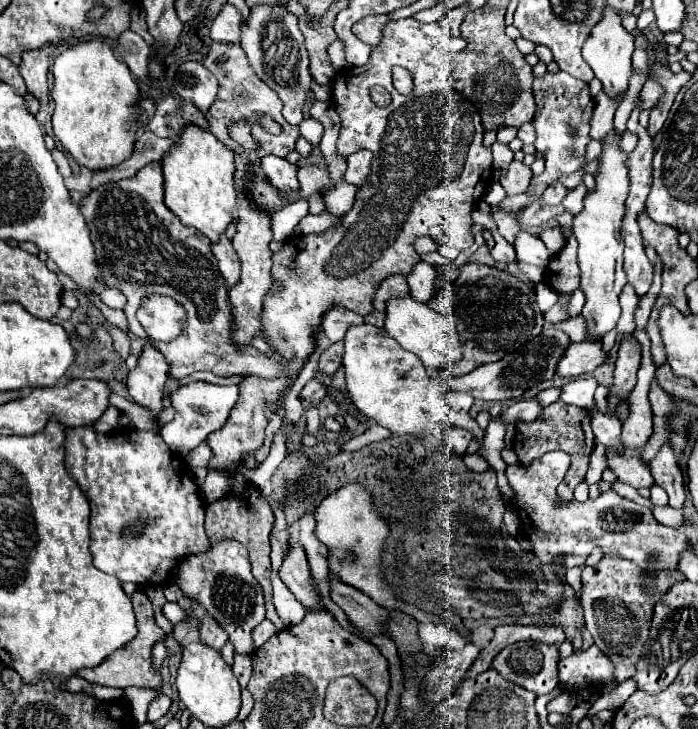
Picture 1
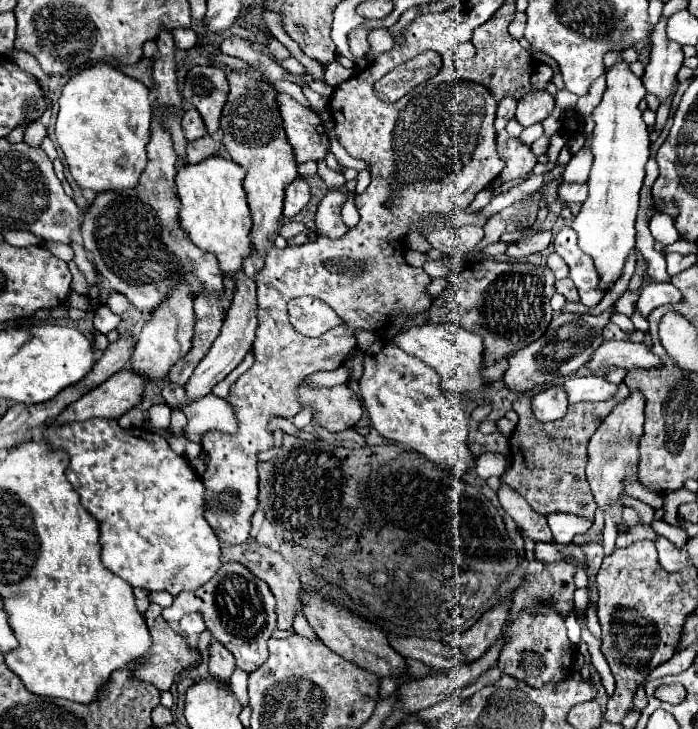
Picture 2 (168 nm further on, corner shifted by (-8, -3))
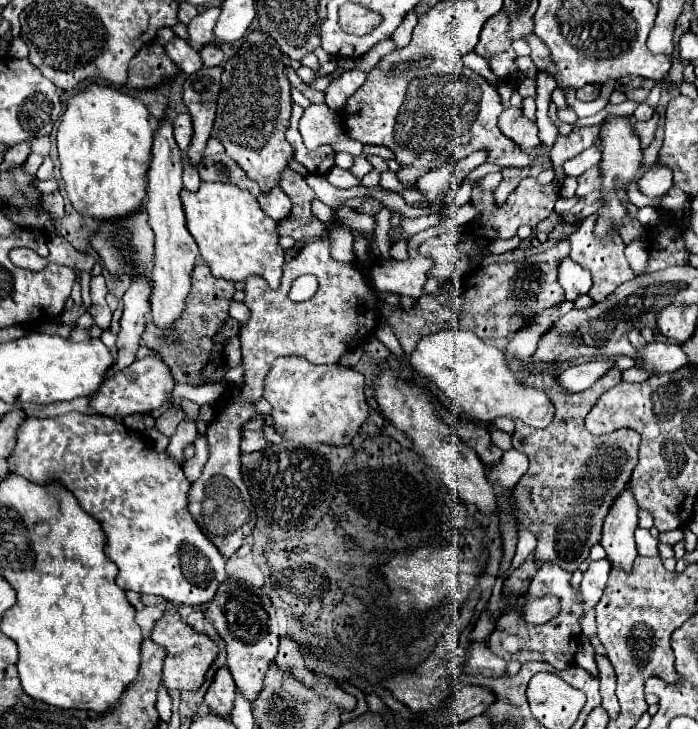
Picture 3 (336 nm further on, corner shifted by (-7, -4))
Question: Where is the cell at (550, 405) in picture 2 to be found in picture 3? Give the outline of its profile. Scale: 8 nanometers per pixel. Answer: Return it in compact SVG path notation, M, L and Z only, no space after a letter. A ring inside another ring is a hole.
M589 360L579 366L569 366L557 374L557 382L565 394L587 390L597 378L601 378L613 366L611 360Z

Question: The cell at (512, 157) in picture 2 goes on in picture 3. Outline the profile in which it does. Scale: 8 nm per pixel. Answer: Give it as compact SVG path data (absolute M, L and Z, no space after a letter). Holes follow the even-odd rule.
M509 106L503 110L503 114L499 116L499 130L513 140L521 150L529 152L539 144L537 138L537 126L535 122L527 120L517 108Z

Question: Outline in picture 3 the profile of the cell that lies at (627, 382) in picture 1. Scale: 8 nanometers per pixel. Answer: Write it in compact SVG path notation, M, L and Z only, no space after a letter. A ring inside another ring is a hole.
M627 484L613 500L603 520L603 532L601 532L603 534L601 546L605 548L611 566L619 566L625 572L631 570L633 560L637 556L633 538L637 520L639 520L639 506L631 486Z

